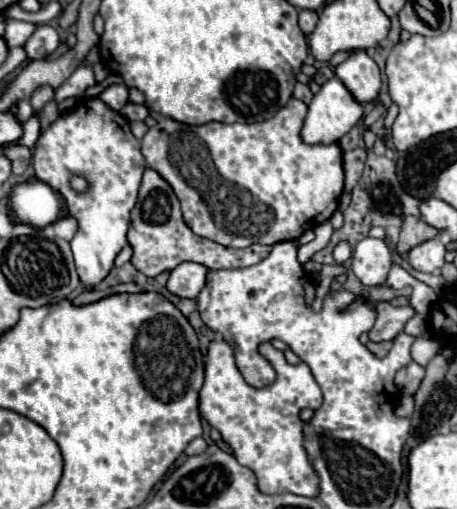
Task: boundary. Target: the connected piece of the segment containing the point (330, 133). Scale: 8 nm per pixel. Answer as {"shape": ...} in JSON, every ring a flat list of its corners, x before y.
{"shape":[[331,78,321,86,321,90,313,96,303,128,301,128,301,140,305,144,335,144,341,136,345,136,363,116,363,106,353,100,349,90,337,80]]}

